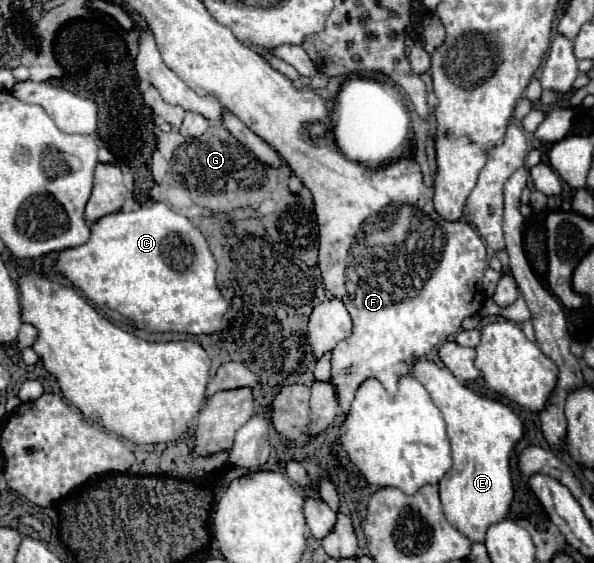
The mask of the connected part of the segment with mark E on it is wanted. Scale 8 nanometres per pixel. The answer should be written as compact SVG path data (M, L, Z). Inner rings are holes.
M419 359L411 367L411 375L427 389L431 401L445 417L447 435L451 439L453 467L439 481L443 513L471 543L483 543L485 531L503 521L509 513L514 497L509 458L515 443L523 437L523 423L511 407L477 395L457 381L447 367Z

